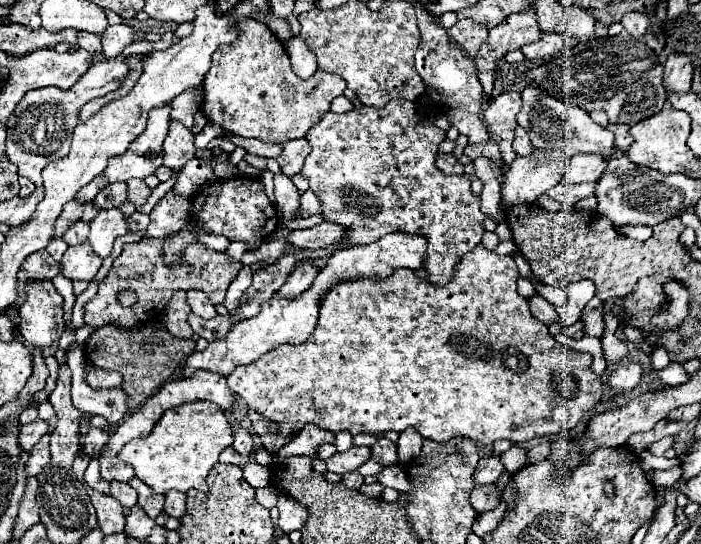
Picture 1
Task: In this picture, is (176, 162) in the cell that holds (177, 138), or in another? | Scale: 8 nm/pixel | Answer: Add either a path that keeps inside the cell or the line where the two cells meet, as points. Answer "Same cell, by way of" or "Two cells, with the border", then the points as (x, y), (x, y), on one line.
Same cell, by way of (177, 150)

